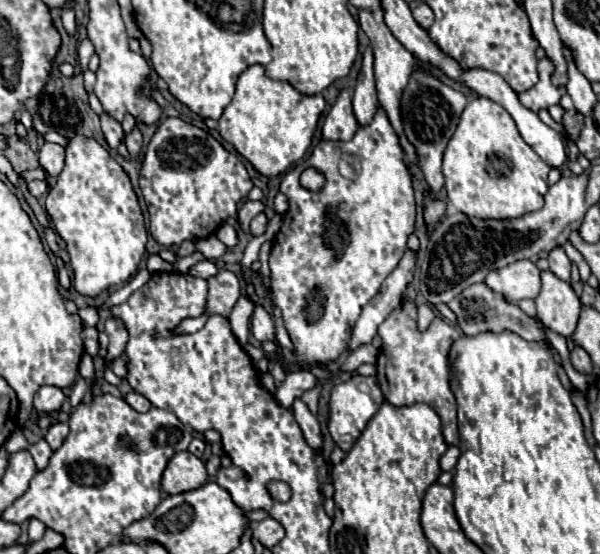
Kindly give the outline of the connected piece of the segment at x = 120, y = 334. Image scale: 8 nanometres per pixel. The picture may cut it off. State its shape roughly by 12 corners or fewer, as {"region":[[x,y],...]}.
{"region":[[116,318],[106,320],[110,338],[106,362],[124,354],[126,328]]}

